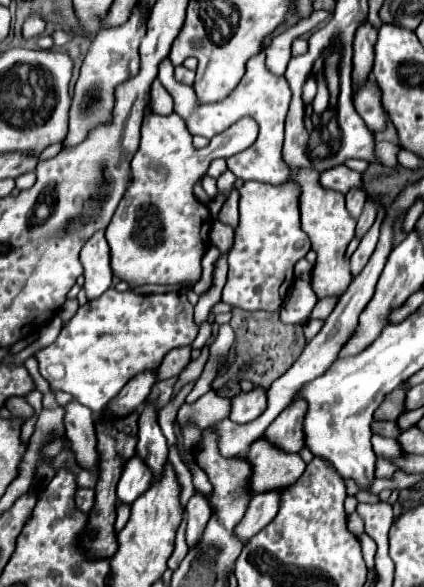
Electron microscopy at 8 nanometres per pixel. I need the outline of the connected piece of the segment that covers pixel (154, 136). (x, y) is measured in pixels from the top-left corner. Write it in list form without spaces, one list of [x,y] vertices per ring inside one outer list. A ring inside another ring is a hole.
[[[148,113],[142,123],[142,139],[140,149],[132,159],[132,179],[130,185],[112,215],[108,227],[106,227],[106,241],[110,245],[110,257],[112,257],[112,271],[118,279],[126,281],[130,287],[140,285],[184,285],[192,287],[202,275],[202,257],[204,251],[210,247],[210,221],[212,215],[204,203],[200,203],[194,197],[194,185],[196,181],[206,175],[208,165],[222,157],[228,159],[252,145],[252,141],[258,137],[258,123],[252,117],[242,117],[234,125],[230,125],[224,133],[213,137],[206,149],[194,149],[192,135],[186,129],[186,123],[180,115],[156,115]]]

